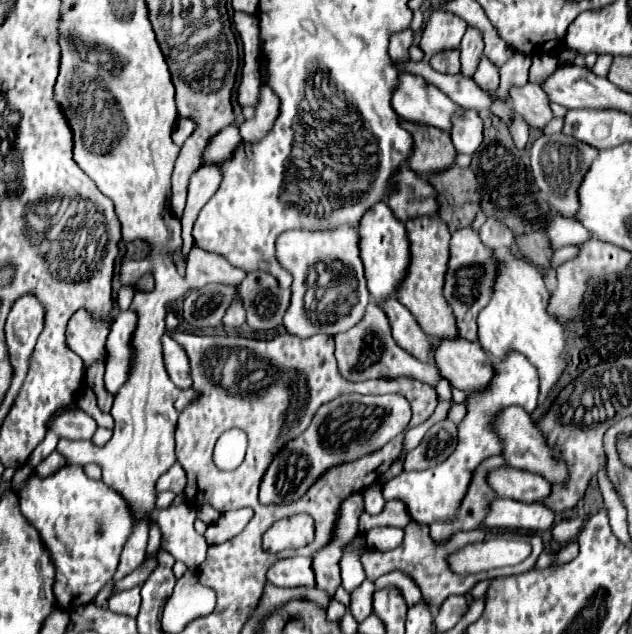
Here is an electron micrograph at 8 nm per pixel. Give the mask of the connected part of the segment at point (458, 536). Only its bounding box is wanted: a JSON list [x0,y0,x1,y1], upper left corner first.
[362,521,490,613]

